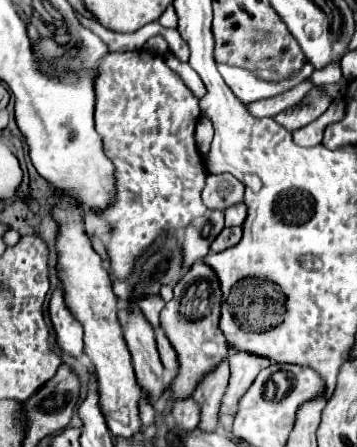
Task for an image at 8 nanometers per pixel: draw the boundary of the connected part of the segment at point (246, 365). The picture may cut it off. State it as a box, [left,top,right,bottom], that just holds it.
[219,351,271,431]

